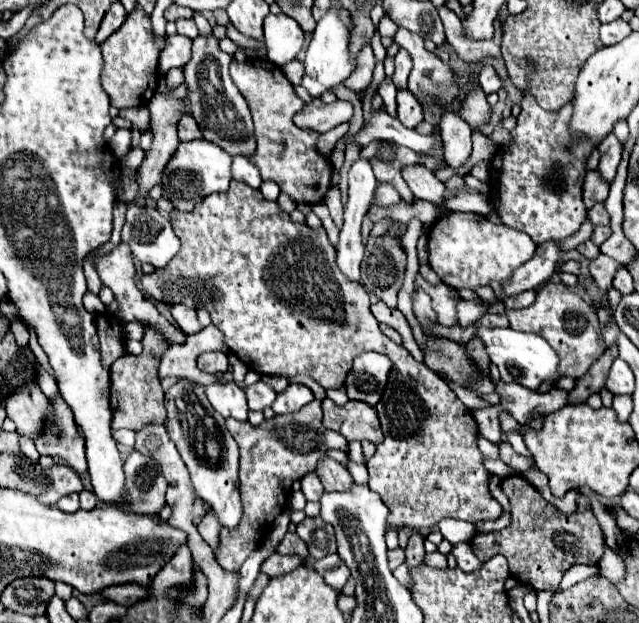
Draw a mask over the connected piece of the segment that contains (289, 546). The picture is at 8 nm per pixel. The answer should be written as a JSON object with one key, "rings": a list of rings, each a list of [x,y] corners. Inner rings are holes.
{"rings":[[[287,532],[287,534],[285,534],[285,538],[283,538],[283,542],[279,544],[277,552],[283,554],[283,556],[285,556],[285,554],[287,554],[287,556],[297,554],[299,558],[303,558],[303,562],[305,562],[307,556],[309,556],[309,552],[307,552],[307,544],[305,544],[297,534],[293,534],[293,532]]]}

